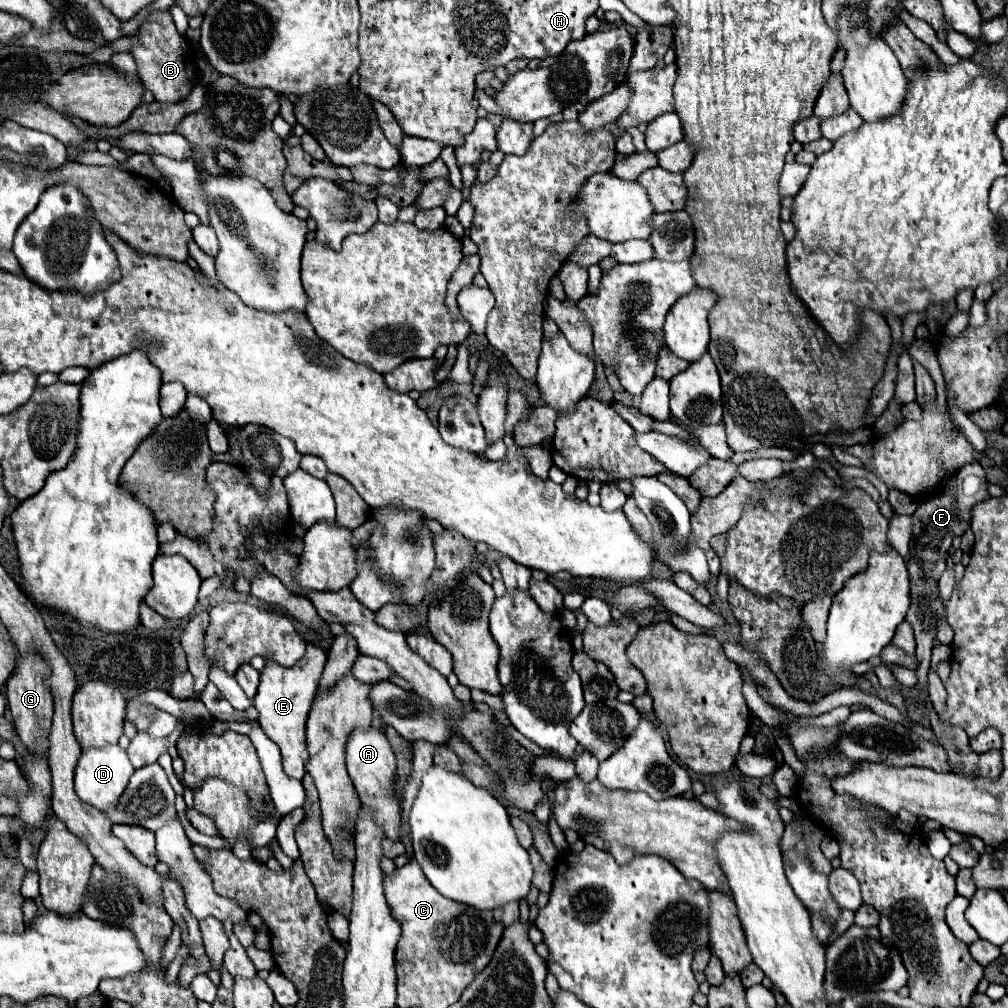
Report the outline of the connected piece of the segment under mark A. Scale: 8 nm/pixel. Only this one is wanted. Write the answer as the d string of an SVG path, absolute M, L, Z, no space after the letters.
M371 726L369 730L355 728L355 732L351 732L351 738L347 738L345 754L347 754L347 772L361 798L361 804L373 808L373 816L383 826L387 838L399 840L399 824L401 824L399 804L395 792L391 790L393 788L391 782L395 778L395 754L387 742L385 732L377 730L375 726Z

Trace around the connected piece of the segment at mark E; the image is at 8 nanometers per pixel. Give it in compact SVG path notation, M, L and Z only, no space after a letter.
M307 644L307 654L291 668L283 668L267 658L267 666L261 672L259 692L253 698L253 704L259 712L259 724L263 732L281 748L285 774L295 780L303 778L305 762L309 760L305 722L307 722L307 712L311 708L311 700L319 688L319 680L321 680L325 662L327 662L325 650L313 644Z

